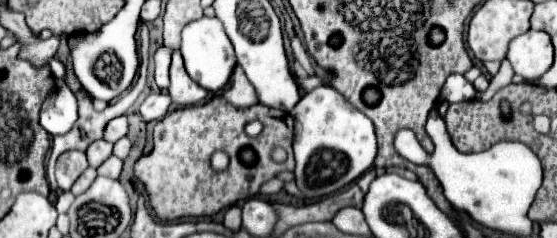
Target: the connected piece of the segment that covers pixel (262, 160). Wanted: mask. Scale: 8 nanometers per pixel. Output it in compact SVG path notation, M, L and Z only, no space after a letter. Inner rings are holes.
M212 96L212 100L202 106L178 108L164 116L154 128L154 150L148 156L140 156L136 160L134 174L144 184L150 206L162 222L214 216L216 212L236 204L238 200L256 196L260 184L274 178L278 172L294 170L290 132L292 118L286 112L268 108L264 104L234 108L222 96ZM252 120L260 120L264 126L256 138L250 138L244 132L244 126ZM276 146L288 152L288 158L282 164L274 162L270 156ZM244 148L254 150L256 160L252 164L246 164L240 158L240 152ZM218 150L230 156L230 166L222 172L216 172L210 166L210 156Z

